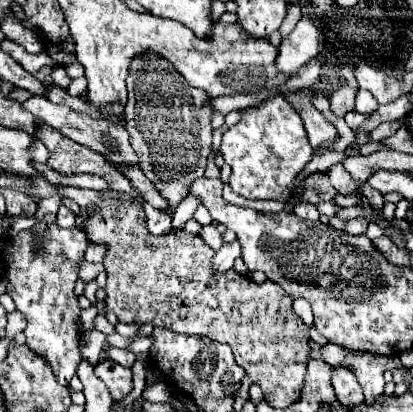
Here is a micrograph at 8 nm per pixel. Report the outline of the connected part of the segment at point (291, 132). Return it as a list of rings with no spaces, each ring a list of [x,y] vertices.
[[[281,95],[243,109],[239,121],[223,135],[219,151],[233,171],[229,185],[237,195],[273,201],[287,201],[291,197],[297,175],[313,157],[301,115]]]

